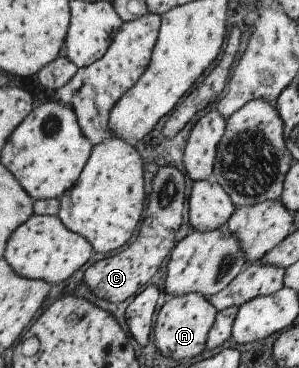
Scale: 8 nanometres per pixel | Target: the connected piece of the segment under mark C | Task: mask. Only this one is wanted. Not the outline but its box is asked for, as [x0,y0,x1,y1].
[84,167,192,303]

